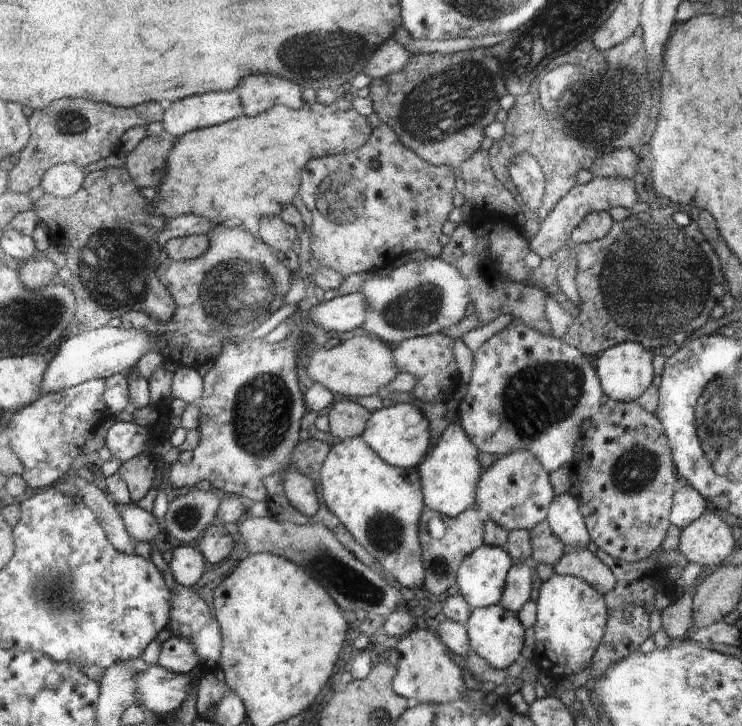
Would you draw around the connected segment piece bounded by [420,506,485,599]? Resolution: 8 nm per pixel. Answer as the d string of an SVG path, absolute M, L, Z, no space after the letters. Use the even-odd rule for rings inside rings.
M424 506L422 518L420 518L420 544L422 544L422 560L424 560L425 570L422 589L426 591L428 596L441 599L441 594L444 594L450 586L456 586L454 584L456 582L456 570L458 570L458 566L468 554L483 545L482 542L485 540L482 540L482 534L484 534L484 524L478 518L476 506L455 517L440 515L429 506ZM438 516L444 522L446 532L442 538L434 539L428 533L428 521Z

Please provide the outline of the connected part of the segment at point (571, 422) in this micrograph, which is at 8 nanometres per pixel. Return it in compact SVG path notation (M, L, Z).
M514 318L506 327L486 340L474 356L472 377L467 393L457 408L461 427L479 452L502 456L507 452L528 450L546 471L569 466L575 453L574 445L580 436L580 424L598 408L602 396L598 377L588 360L576 347L530 327L521 318Z

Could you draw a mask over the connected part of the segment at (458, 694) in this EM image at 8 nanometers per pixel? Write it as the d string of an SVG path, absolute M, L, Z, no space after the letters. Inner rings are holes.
M422 623L404 634L396 645L399 658L397 676L393 680L394 692L412 703L446 704L458 701L466 694L466 684L460 668L448 656L448 646L441 637L432 634Z

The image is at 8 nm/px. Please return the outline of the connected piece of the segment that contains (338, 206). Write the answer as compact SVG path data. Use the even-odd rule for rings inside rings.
M382 123L378 128L373 129L369 140L364 146L361 146L358 151L338 153L335 155L310 159L306 163L304 174L301 176L301 188L298 196L302 198L308 210L312 213L312 225L308 231L312 232L310 241L310 250L316 262L322 267L328 267L341 273L342 278L346 278L350 274L358 274L358 272L373 272L376 273L381 268L392 266L400 256L414 252L414 250L422 250L428 257L441 256L444 251L444 246L440 246L438 238L440 238L440 230L442 224L446 222L446 218L452 214L452 198L454 198L454 172L449 166L431 165L429 161L425 161L414 152L413 149L406 147L402 140L397 136L397 133L390 128L390 125Z

